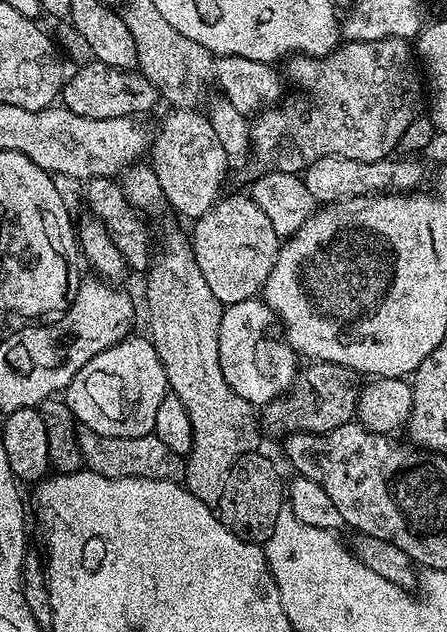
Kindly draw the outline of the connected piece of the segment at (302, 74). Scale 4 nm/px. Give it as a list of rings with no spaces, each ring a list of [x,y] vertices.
[[[407,40],[346,41],[327,55],[297,54],[287,58],[284,66],[287,77],[303,91],[303,95],[287,94],[277,105],[257,112],[250,123],[252,155],[263,163],[263,168],[271,171],[297,175],[305,172],[312,161],[329,155],[352,157],[365,163],[389,159],[399,150],[404,129],[420,114],[418,106],[422,103],[422,91],[424,95],[424,79]]]

